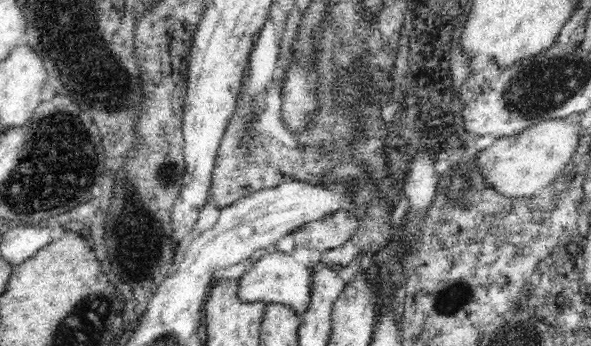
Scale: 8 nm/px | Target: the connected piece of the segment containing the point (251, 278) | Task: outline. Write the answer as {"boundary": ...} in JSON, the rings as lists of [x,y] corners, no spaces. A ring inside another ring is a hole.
{"boundary":[[[272,246],[270,253],[258,257],[250,265],[251,267],[241,276],[240,285],[238,285],[237,297],[241,299],[241,302],[256,302],[256,300],[261,299],[262,302],[266,303],[286,305],[296,312],[298,317],[304,316],[310,304],[311,276],[306,268],[302,268],[294,260],[292,254],[286,254],[280,249],[278,251]]]}

